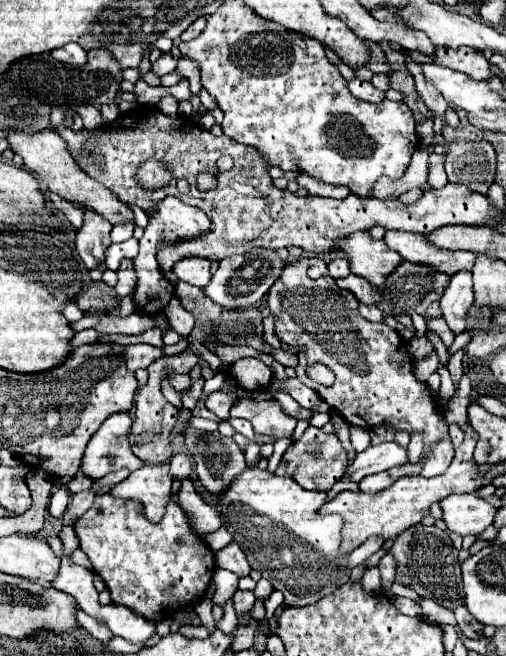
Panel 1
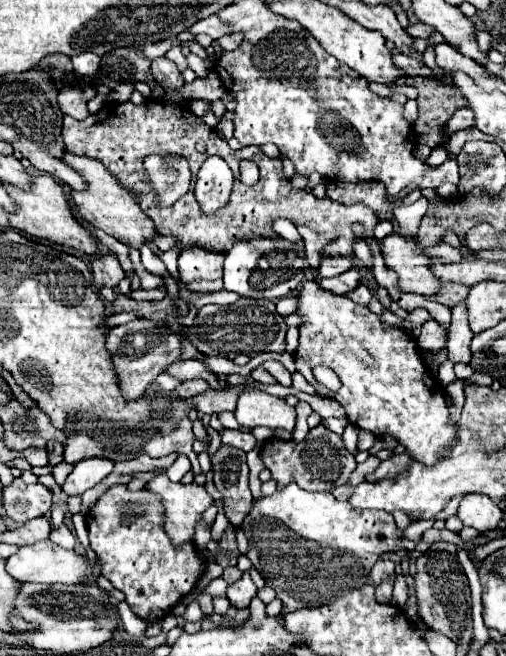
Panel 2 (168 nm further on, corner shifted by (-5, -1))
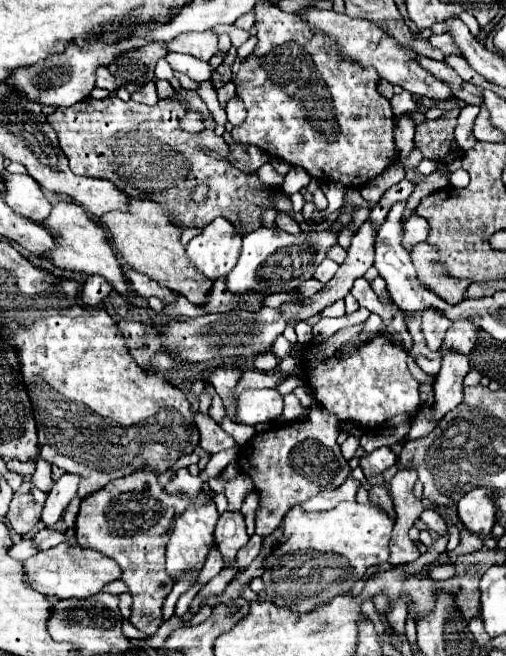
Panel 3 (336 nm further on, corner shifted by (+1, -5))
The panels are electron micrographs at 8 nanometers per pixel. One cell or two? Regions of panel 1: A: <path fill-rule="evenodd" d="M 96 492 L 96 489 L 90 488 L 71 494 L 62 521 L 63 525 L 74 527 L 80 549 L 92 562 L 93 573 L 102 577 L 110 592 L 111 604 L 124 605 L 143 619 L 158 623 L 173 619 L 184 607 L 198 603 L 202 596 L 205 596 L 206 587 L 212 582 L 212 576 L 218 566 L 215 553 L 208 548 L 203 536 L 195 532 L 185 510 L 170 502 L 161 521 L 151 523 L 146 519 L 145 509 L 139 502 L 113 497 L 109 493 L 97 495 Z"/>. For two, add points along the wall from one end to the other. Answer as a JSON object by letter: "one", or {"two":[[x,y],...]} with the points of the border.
{"A":{"two":[[96,494],[92,499],[91,505],[73,525]]}}

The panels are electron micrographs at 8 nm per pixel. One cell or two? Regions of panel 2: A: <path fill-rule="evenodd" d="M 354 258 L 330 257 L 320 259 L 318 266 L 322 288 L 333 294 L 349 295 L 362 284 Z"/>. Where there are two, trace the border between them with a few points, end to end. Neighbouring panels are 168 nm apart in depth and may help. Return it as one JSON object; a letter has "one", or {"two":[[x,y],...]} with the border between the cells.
{"A":{"two":[[356,265],[343,273],[330,277],[321,277]]}}

